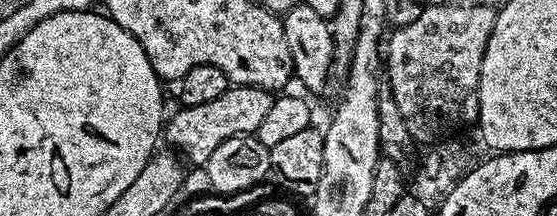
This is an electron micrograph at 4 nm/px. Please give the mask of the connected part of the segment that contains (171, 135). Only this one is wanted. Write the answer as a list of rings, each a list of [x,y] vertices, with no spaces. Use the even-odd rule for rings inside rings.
[[[231,85],[216,100],[209,104],[196,104],[175,109],[175,114],[169,115],[164,126],[164,138],[171,142],[173,149],[187,163],[190,162],[198,168],[205,167],[208,156],[224,144],[224,140],[232,140],[241,134],[257,135],[260,123],[268,108],[272,108],[275,95],[268,90],[261,90],[258,86]],[[190,161],[190,162],[189,162]]]

